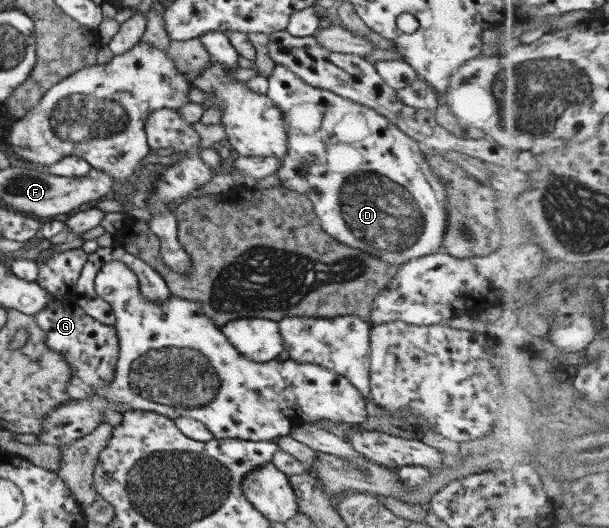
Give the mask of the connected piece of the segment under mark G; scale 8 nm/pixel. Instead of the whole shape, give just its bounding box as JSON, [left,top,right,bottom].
[35,296,118,388]

